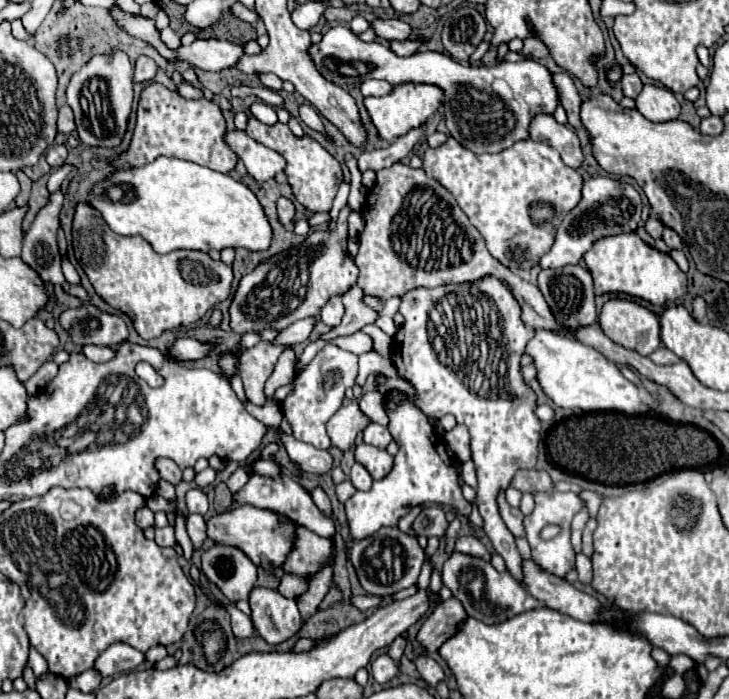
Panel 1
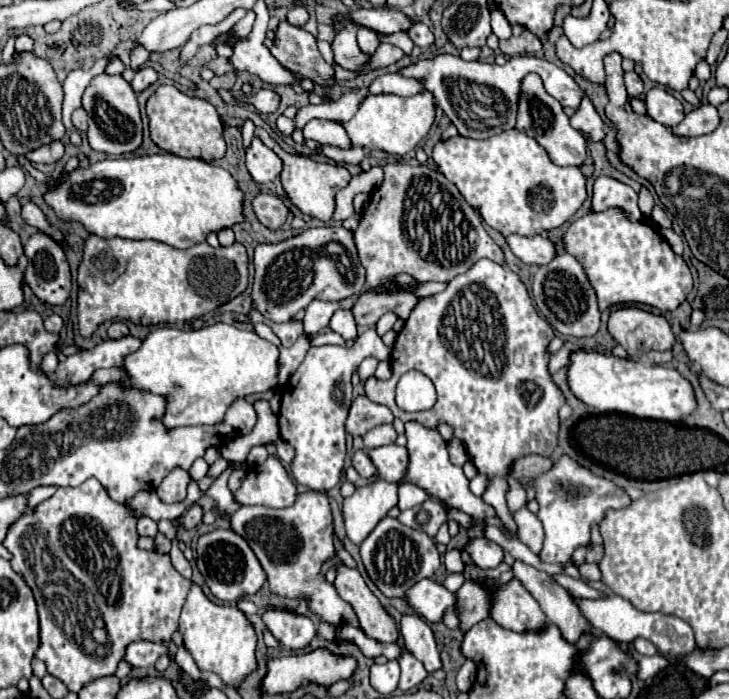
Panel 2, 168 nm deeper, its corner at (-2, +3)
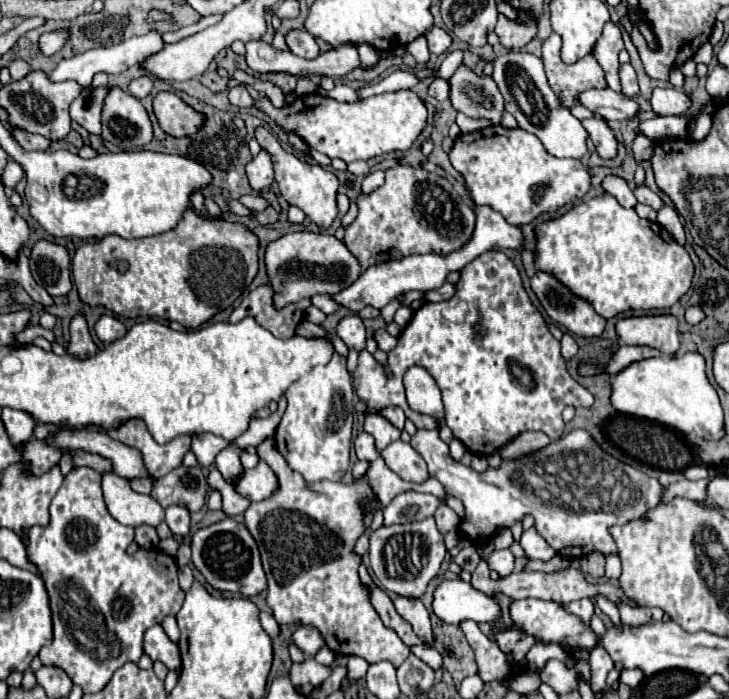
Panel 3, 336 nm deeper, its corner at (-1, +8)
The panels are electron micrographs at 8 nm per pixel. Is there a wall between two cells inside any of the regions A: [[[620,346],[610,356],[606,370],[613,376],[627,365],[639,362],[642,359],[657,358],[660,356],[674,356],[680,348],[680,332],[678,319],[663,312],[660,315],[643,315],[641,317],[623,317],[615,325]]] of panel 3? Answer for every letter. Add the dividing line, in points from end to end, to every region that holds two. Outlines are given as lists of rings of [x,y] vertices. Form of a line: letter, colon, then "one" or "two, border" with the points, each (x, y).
A: two, border (620, 343), (653, 346), (662, 355)

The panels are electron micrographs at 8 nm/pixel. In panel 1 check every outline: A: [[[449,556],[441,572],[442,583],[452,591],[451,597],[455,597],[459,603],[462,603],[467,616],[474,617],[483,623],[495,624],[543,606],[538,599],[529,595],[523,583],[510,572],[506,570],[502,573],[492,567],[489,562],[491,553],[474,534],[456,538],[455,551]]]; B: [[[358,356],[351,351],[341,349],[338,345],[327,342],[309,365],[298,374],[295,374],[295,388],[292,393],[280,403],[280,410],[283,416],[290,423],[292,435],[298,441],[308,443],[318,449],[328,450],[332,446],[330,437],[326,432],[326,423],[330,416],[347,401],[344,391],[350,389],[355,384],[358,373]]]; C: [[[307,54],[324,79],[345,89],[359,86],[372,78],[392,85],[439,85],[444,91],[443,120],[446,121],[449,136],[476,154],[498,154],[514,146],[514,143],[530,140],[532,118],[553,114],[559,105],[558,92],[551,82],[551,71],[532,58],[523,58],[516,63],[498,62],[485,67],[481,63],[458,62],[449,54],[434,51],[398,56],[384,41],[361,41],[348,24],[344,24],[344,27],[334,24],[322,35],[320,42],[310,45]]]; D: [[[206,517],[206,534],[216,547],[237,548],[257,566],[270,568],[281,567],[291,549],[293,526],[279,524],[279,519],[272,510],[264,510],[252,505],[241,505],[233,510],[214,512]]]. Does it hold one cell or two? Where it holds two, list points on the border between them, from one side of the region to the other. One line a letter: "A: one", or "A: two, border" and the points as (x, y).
A: two, border (455, 551), (480, 556), (488, 561)
B: one
C: one
D: one

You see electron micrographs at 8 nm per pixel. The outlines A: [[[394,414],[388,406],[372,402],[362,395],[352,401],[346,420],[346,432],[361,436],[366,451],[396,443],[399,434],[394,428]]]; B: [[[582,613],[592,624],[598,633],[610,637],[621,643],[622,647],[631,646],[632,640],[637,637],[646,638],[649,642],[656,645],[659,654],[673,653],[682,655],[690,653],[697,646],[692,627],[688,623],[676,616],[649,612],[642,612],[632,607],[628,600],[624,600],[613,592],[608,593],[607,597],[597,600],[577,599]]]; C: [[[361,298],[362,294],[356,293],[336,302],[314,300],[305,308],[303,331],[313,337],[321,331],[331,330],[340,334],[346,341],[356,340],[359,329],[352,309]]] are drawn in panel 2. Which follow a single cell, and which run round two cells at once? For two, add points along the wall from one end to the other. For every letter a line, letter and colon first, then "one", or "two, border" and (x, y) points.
A: two, border (392, 424), (382, 423), (374, 425), (361, 436)
B: one
C: two, border (351, 311), (337, 310), (329, 319), (328, 329)

